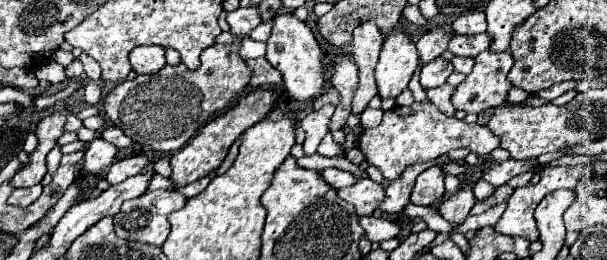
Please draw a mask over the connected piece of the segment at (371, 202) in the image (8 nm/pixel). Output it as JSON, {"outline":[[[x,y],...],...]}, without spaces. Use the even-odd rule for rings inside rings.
{"outline":[[[367,176],[367,178],[357,178],[353,186],[347,186],[337,194],[339,198],[353,204],[359,216],[371,216],[381,206],[385,198],[385,188]]]}

